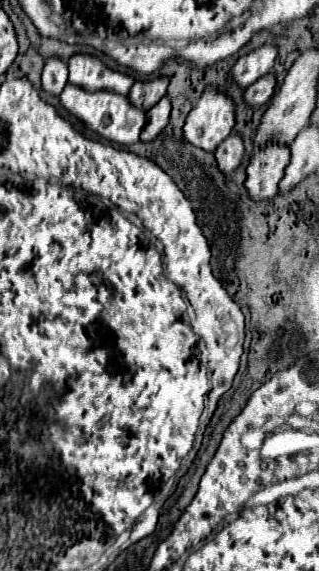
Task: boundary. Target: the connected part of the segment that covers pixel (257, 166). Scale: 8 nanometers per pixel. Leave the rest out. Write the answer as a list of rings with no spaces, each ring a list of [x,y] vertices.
[[[268,145],[252,155],[248,165],[246,191],[252,201],[268,201],[278,193],[278,183],[290,161],[290,149],[282,145]]]

